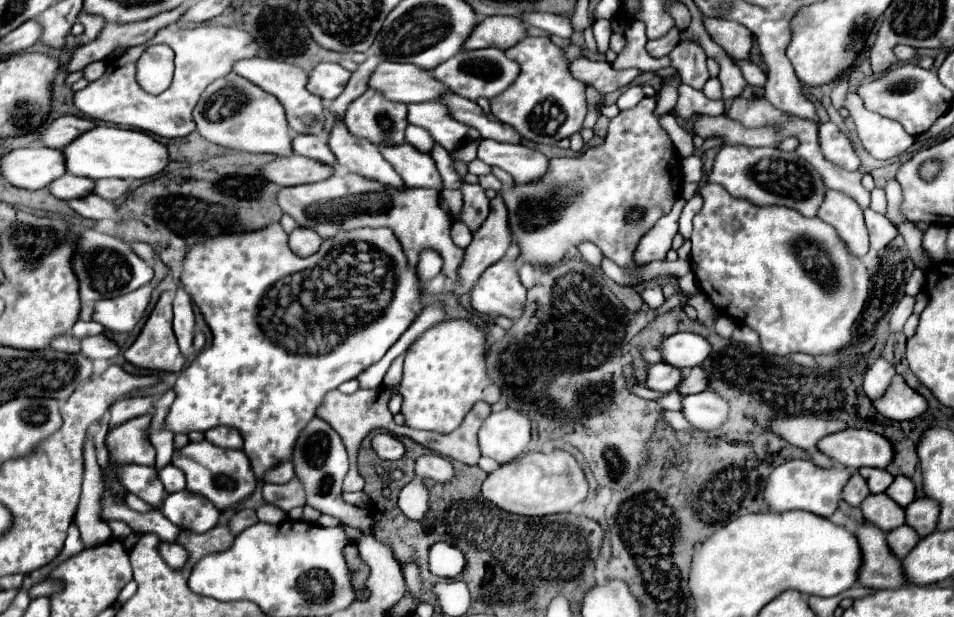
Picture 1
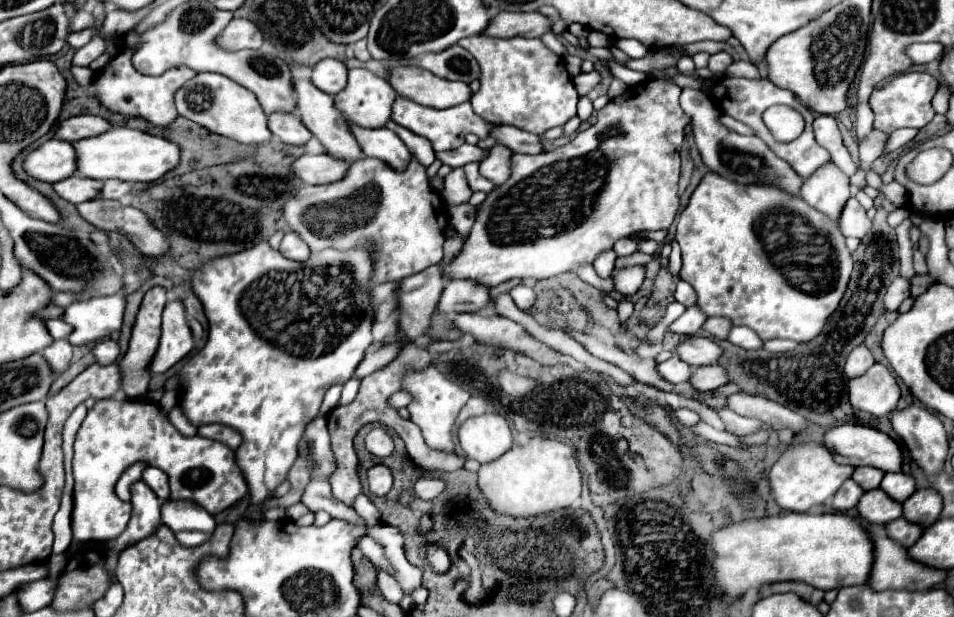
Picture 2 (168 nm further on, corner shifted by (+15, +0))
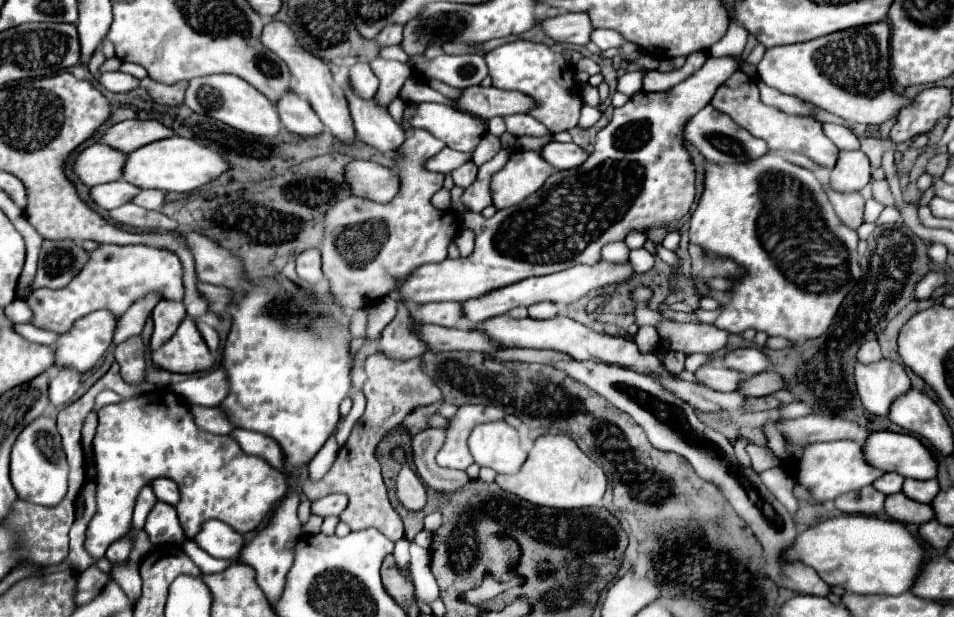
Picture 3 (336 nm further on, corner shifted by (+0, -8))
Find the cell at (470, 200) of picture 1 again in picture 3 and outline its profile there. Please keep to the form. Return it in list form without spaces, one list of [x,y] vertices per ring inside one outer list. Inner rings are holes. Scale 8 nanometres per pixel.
[[[468,163],[468,167],[460,167],[460,171],[452,171],[450,175],[456,185],[470,187],[476,181],[476,173],[478,173],[478,167],[474,163]]]

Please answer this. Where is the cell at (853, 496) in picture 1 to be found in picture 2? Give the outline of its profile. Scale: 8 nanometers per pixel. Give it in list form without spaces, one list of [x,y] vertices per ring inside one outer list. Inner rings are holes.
[[[847,479],[847,481],[841,485],[841,489],[831,497],[829,505],[831,505],[835,511],[849,511],[849,509],[853,509],[853,507],[859,503],[859,499],[861,499],[863,493],[865,493],[863,487],[859,487],[853,479]]]

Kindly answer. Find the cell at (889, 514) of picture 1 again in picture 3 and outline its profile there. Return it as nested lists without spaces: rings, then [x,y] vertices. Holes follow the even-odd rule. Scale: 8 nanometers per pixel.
[[[894,493],[888,495],[884,501],[884,513],[888,519],[898,521],[898,523],[928,523],[934,519],[934,511],[930,505],[916,503],[908,499],[904,493]]]

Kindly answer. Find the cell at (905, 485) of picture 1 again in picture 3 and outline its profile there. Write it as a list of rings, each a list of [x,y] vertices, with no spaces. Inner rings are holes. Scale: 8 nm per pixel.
[[[906,479],[902,485],[902,493],[918,503],[930,503],[936,493],[938,493],[938,481],[928,479],[928,481],[916,481],[916,479]]]

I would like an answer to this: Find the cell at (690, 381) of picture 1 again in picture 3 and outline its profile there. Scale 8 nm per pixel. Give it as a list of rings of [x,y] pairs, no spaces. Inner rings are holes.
[[[764,371],[764,373],[742,379],[738,385],[738,393],[746,395],[746,397],[762,397],[762,395],[770,395],[782,387],[784,387],[784,381],[774,371]]]

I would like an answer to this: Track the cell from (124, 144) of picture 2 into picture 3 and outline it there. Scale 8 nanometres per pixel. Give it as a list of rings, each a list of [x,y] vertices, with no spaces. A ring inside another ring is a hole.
[[[168,137],[154,143],[148,143],[132,153],[128,153],[128,159],[122,169],[124,181],[140,187],[140,189],[162,189],[162,191],[178,191],[178,193],[190,193],[212,179],[216,179],[220,173],[224,173],[228,165],[216,151],[196,143],[194,139],[184,137]]]

